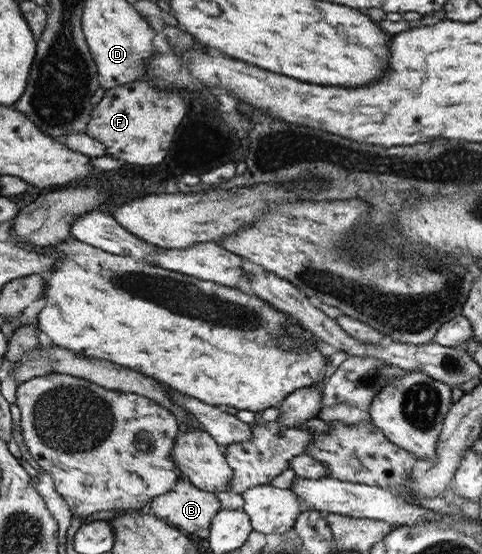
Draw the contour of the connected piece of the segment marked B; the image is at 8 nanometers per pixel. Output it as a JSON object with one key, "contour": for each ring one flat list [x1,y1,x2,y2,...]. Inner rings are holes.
{"contour":[[188,478,178,479,170,493,157,496,146,508,182,533,208,538,210,524,221,510,217,494,198,490]]}

